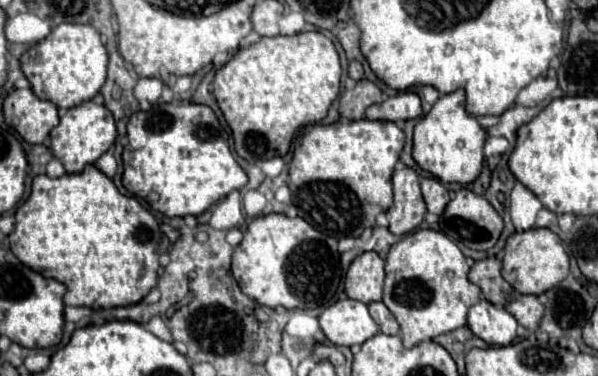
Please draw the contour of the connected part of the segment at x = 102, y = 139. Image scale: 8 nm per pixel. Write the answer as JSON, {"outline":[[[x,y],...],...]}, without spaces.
{"outline":[[[89,100],[77,108],[67,110],[61,116],[59,126],[51,130],[49,146],[53,156],[61,160],[61,164],[65,166],[65,172],[81,172],[87,164],[93,164],[101,154],[105,154],[109,146],[115,142],[115,138],[117,138],[117,128],[113,114],[105,106],[99,106]]]}

